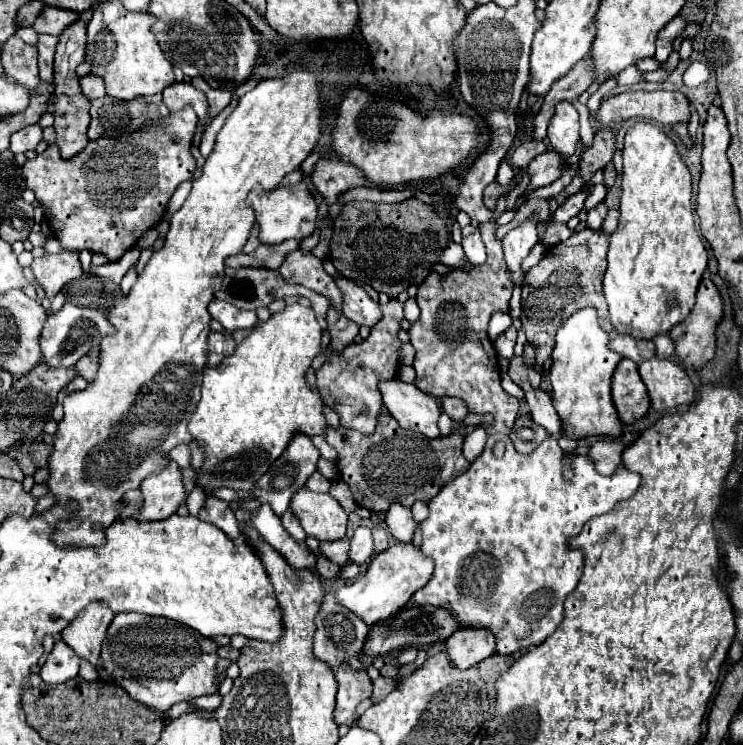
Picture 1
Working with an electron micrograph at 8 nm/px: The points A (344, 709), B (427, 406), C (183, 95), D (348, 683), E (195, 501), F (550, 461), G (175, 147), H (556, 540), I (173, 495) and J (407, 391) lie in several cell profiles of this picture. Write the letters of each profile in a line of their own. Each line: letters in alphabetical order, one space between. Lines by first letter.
A D
B J
C
E
F H
G
I

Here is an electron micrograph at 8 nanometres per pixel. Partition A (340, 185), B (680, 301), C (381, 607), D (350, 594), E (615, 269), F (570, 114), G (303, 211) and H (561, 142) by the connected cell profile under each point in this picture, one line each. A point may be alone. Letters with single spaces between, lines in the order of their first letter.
A
B E
C D
F H
G

